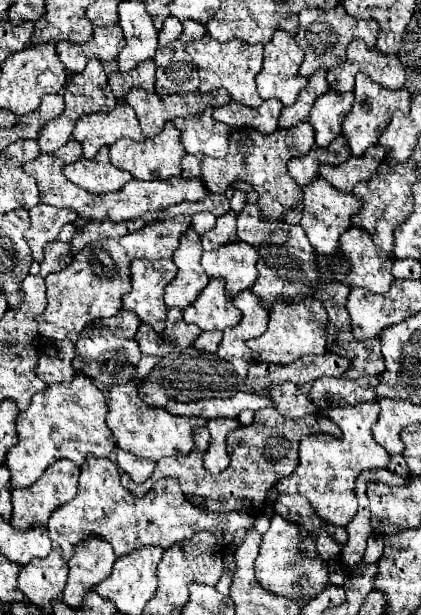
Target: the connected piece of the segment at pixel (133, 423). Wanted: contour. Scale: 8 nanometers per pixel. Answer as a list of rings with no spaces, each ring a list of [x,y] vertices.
[[[120,384],[110,388],[110,412],[106,416],[106,422],[116,438],[118,448],[124,448],[134,456],[146,460],[158,460],[164,456],[174,456],[178,452],[190,452],[194,446],[192,430],[206,424],[204,418],[174,416],[164,408],[148,408],[148,404],[140,400],[138,386],[134,384]]]

